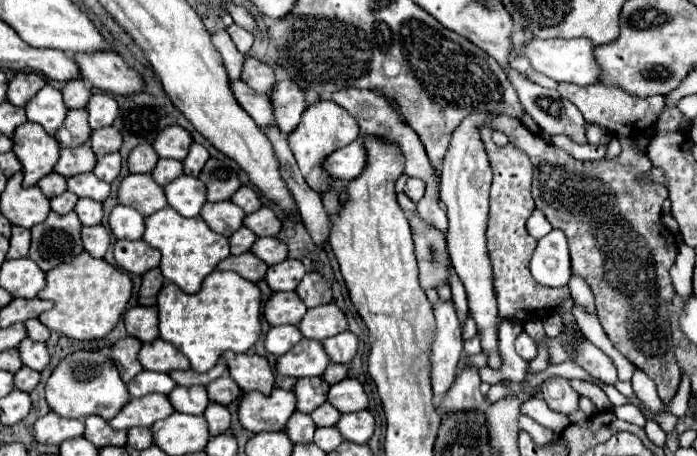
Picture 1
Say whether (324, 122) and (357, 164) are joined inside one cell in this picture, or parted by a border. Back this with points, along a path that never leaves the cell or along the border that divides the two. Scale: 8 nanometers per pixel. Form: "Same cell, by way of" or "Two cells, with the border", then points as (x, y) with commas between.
Two cells, with the border (343, 183), (329, 177), (329, 174), (325, 173), (324, 158), (334, 150), (348, 146), (348, 144), (355, 142), (361, 137)

